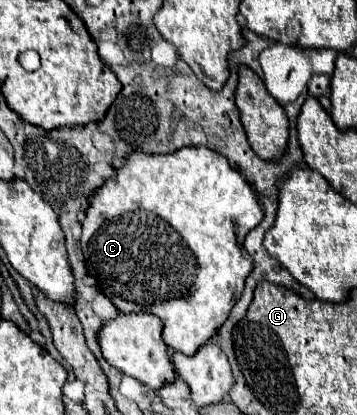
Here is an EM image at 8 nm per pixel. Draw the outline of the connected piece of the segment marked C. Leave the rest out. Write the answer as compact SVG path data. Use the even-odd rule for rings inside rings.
M181 148L175 154L143 154L143 152L133 152L125 158L125 164L117 168L115 178L109 178L95 194L91 200L91 206L87 208L87 216L83 220L83 236L81 236L81 250L85 254L85 264L89 274L97 280L99 290L125 314L129 312L151 312L159 316L165 324L163 328L163 340L169 348L183 352L183 354L195 354L219 328L221 324L229 318L229 312L233 304L241 298L243 288L245 288L245 278L253 270L253 258L247 254L243 256L243 240L245 236L263 220L263 208L257 200L257 194L249 186L249 182L241 176L239 170L235 170L225 156L221 156L215 150L209 148Z

